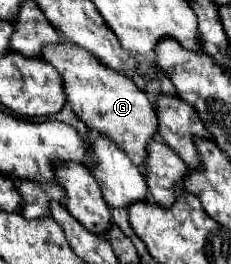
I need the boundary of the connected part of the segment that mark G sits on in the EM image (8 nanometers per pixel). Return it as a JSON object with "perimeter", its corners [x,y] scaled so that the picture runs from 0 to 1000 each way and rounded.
{"perimeter":[[[268,155],[251,178],[199,178],[199,193],[182,193],[182,216],[225,239],[268,284],[286,383],[303,390],[312,420],[372,466],[372,481],[476,519],[519,564],[545,572],[571,617],[606,633],[632,595],[641,534],[684,496],[667,398],[632,352],[597,337],[563,292],[511,284],[511,269],[459,269],[459,254],[442,254],[407,208],[355,193],[346,178],[320,178],[312,163]]]}

